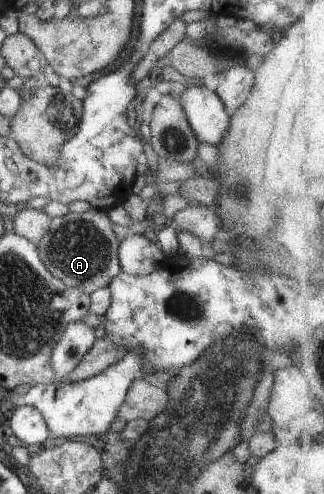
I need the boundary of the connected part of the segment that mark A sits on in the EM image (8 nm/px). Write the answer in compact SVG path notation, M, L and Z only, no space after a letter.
M93 206L85 213L68 212L63 217L53 217L47 231L35 244L39 259L47 271L67 287L77 287L80 291L91 294L94 290L107 286L121 272L117 237L111 226L106 213L99 206Z

